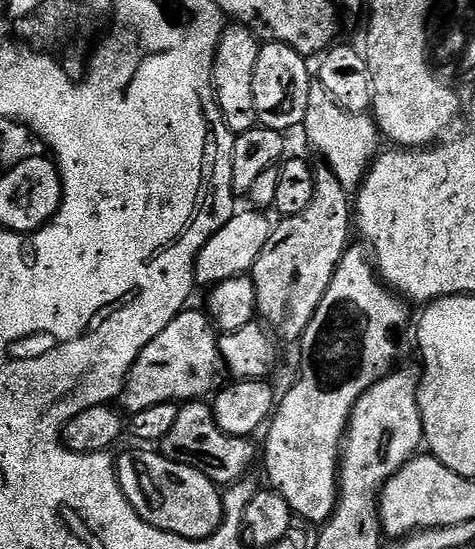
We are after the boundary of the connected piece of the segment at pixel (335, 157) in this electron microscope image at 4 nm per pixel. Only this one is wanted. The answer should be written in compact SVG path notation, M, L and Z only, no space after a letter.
M314 79L311 83L310 96L307 103L307 117L302 123L308 141L314 149L324 158L324 164L332 169L339 183L345 191L356 192L372 162L376 159L381 145L380 128L376 120L370 114L351 114L343 110L325 88L322 83Z

